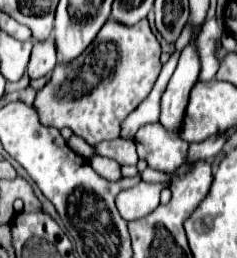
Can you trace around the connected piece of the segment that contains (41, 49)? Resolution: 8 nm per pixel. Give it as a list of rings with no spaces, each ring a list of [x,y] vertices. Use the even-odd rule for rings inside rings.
[[[47,39],[47,41],[37,41],[33,45],[31,51],[31,61],[27,67],[27,73],[31,79],[37,79],[41,75],[47,75],[53,71],[53,67],[57,65],[57,51],[55,51],[55,41]]]

